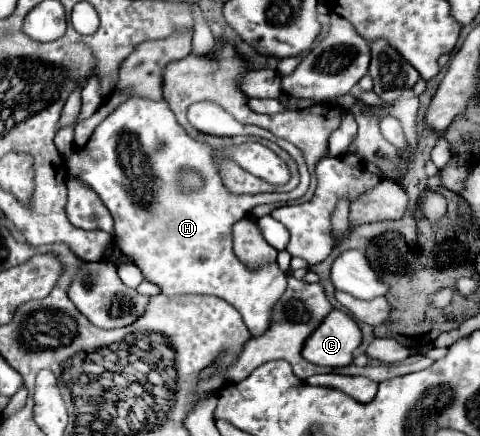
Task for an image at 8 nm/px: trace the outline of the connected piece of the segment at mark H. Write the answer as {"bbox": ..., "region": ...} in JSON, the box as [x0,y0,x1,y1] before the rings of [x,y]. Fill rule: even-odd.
{"bbox":[66,96,290,336],"region":[[[130,96],[110,116],[106,116],[106,120],[96,126],[88,144],[80,152],[74,152],[66,164],[70,176],[76,176],[82,182],[90,184],[90,188],[104,200],[114,218],[114,240],[118,248],[134,260],[146,280],[158,284],[162,288],[162,294],[166,296],[212,294],[228,300],[228,304],[232,304],[242,314],[242,320],[248,326],[250,334],[260,336],[270,324],[270,308],[274,306],[274,300],[278,300],[278,296],[282,296],[282,292],[286,290],[288,276],[278,268],[278,264],[266,264],[252,270],[234,254],[232,224],[250,214],[250,210],[256,206],[256,198],[248,194],[232,194],[226,188],[218,166],[218,160],[226,158],[270,184],[286,184],[290,178],[286,162],[280,160],[270,148],[258,142],[244,142],[218,150],[206,142],[194,140],[178,124],[166,100],[148,100],[140,96]],[[136,166],[142,168],[142,176],[138,180]],[[180,168],[196,168],[202,172],[206,184],[198,194],[176,194],[176,176]]]}

